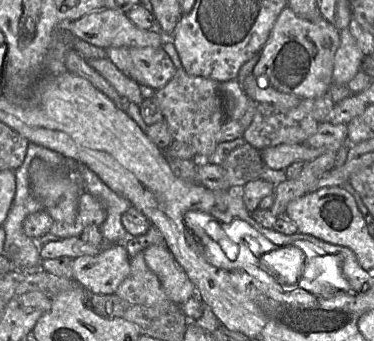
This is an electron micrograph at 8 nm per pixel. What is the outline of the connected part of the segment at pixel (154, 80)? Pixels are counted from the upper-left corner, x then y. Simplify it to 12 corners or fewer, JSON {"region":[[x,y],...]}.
{"region":[[130,47],[132,79],[156,91],[176,68],[163,48]]}

